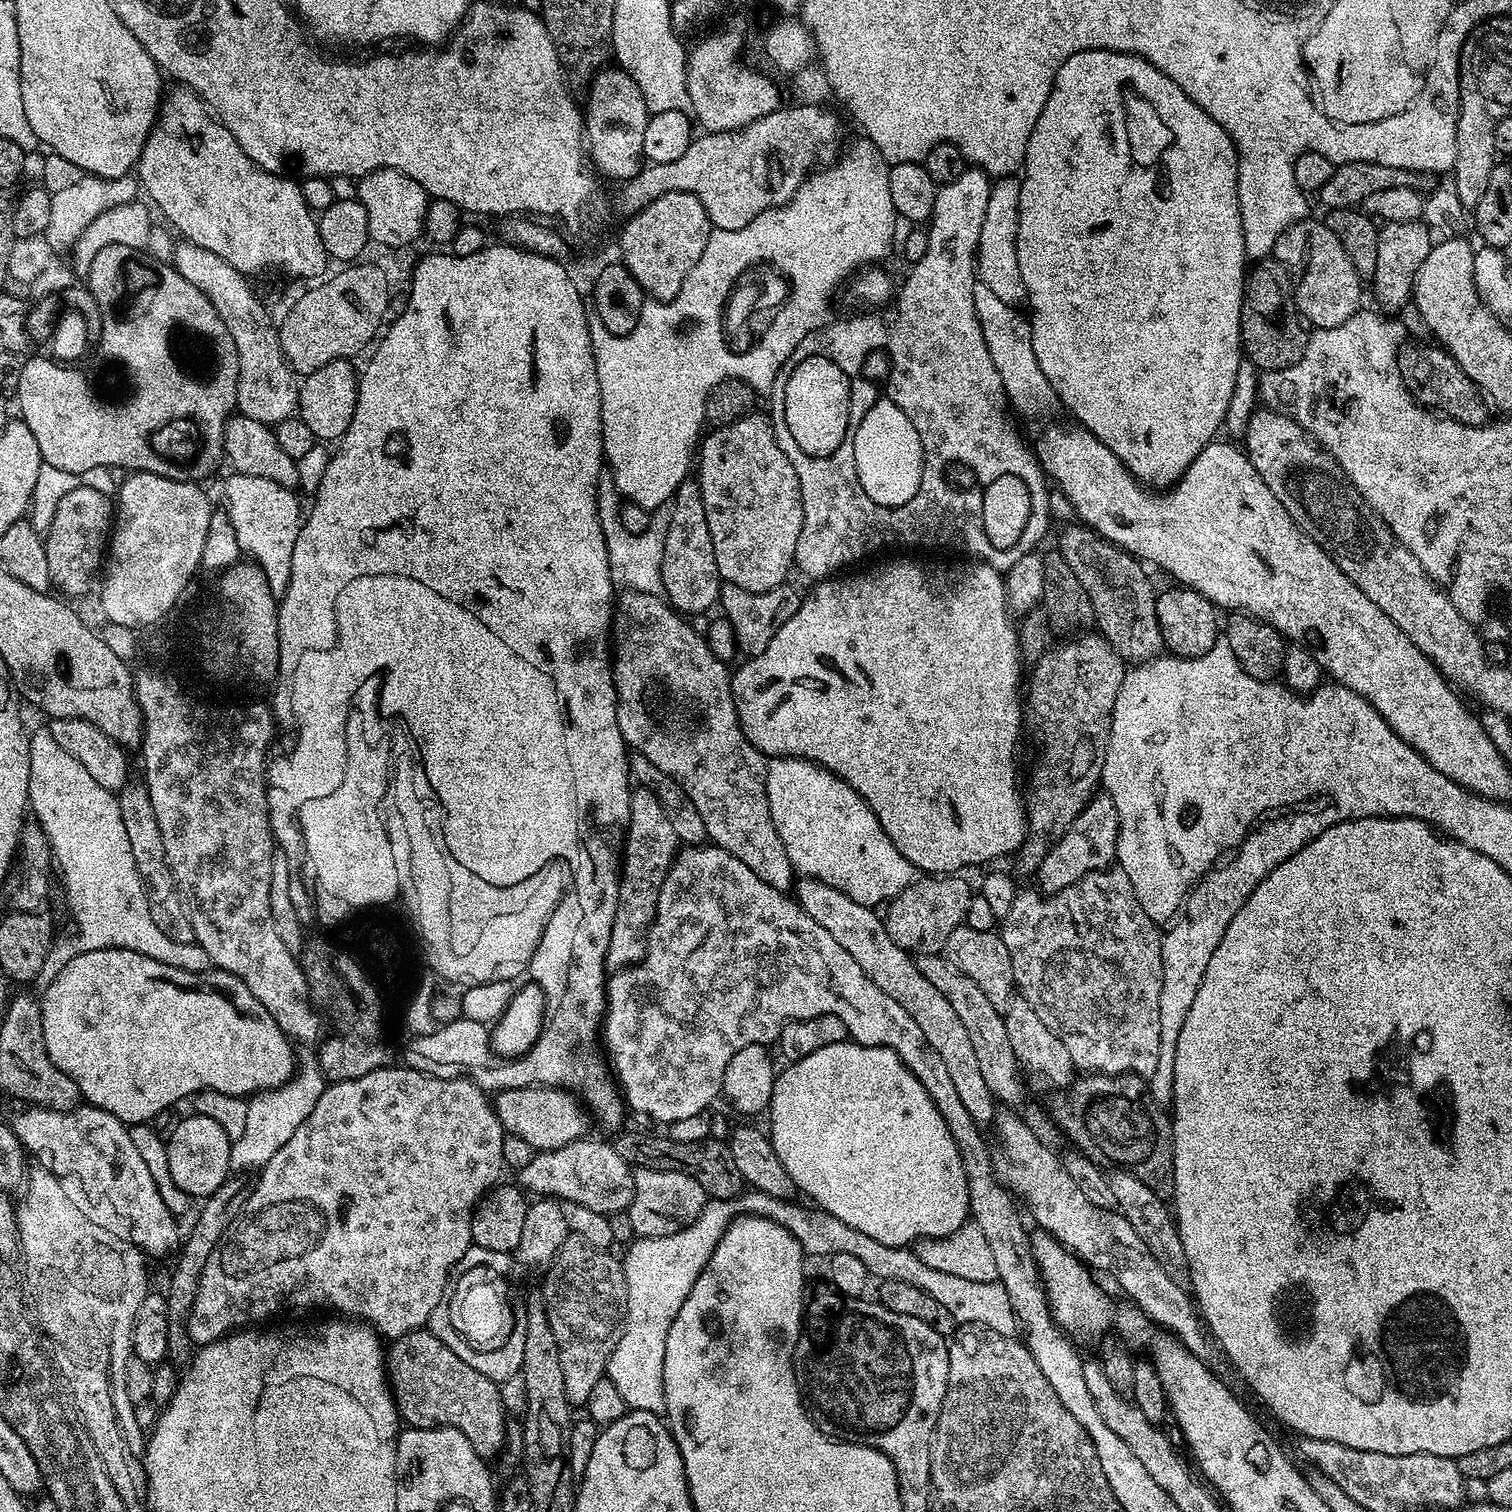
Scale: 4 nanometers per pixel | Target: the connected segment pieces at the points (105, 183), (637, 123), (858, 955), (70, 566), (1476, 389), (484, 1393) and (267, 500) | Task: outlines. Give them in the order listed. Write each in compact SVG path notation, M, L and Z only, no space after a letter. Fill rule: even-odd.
M80 174L77 177L77 180L72 180L69 184L62 185L57 192L55 190L51 193L50 222L47 223L43 235L48 240L53 253L56 254L67 253L72 249L78 242L78 238L82 238L82 230L86 230L86 226L94 222L98 214L102 214L116 204L125 204L135 200L138 196L138 180L132 174L113 180L87 174Z
M619 66L601 68L592 77L588 90L588 112L586 108L583 118L591 163L601 177L609 176L615 182L629 180L642 167L642 137L646 135L650 115L646 98L642 98L642 90L638 90L634 78Z
M797 879L794 896L800 908L810 914L818 926L825 928L836 939L838 946L842 946L842 950L846 950L846 954L858 962L858 966L862 966L874 986L878 986L878 990L886 990L886 994L890 994L890 998L894 998L894 1002L898 1002L898 1006L902 1006L902 1010L906 1010L906 1014L918 1022L930 1046L942 1054L942 1063L947 1067L970 1118L974 1118L978 1125L987 1125L987 1120L989 1123L997 1115L998 1104L990 1086L986 1086L986 1078L982 1078L982 1069L978 1067L978 1058L974 1055L974 1045L970 1042L966 1026L962 1026L958 1013L938 991L938 986L934 986L934 982L929 982L922 970L918 970L915 959L899 948L894 938L890 938L883 919L879 915L876 917L869 905L854 902L854 898L842 894L842 890L823 884L820 880Z
M79 487L70 490L54 510L54 522L50 522L44 536L44 549L52 584L60 587L65 597L82 595L101 571L114 528L114 504L108 499L109 493Z
M1405 343L1396 353L1396 365L1404 385L1412 394L1412 399L1417 404L1437 413L1443 414L1449 420L1458 420L1462 424L1479 426L1489 423L1490 405L1485 399L1480 387L1469 378L1454 362L1449 352L1439 346L1423 348L1420 344ZM1405 347L1405 348L1404 348Z
M407 1332L391 1341L386 1352L386 1375L394 1389L396 1407L409 1426L453 1428L466 1434L479 1456L501 1455L506 1431L501 1385L488 1374L478 1374L470 1362L462 1362L462 1358L458 1358L450 1346L434 1338L432 1332Z
M233 471L231 475L224 480L222 508L234 525L234 534L238 534L240 551L254 561L262 574L266 574L270 590L282 594L290 582L294 542L302 523L302 508L300 512L300 504L295 496L297 493L270 478L258 478L238 471Z

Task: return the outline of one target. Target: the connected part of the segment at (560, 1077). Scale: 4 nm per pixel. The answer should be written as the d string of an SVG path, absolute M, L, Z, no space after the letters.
M596 866L592 868L590 878L577 880L580 888L588 888L588 944L574 944L574 975L568 976L565 997L543 1025L543 1031L533 1047L522 1056L498 1062L502 1064L485 1062L479 1065L476 1081L485 1092L495 1094L511 1088L537 1086L563 1088L587 1105L595 1123L597 1120L604 1128L621 1127L619 1124L624 1120L626 1105L598 1047L598 1033L602 1028L604 1008L608 1004L610 969L606 962L606 950L610 946L610 930L614 926L618 906L621 867Z

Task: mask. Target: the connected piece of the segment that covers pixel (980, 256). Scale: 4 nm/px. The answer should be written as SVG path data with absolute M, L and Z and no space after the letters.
M1015 175L999 177L990 190L990 202L986 202L986 218L982 221L982 234L976 247L976 271L979 283L990 286L990 291L1013 306L1020 306L1028 299L1026 282L1018 270L1016 239L1018 238L1018 214L1020 213L1020 180Z

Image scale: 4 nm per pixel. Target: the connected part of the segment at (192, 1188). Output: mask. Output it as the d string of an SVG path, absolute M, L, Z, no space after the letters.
M188 1114L185 1120L177 1122L172 1137L169 1135L166 1143L170 1158L170 1178L174 1178L178 1188L187 1196L206 1198L229 1179L232 1168L232 1141L228 1139L226 1130L222 1130L222 1126L214 1122L214 1118Z

